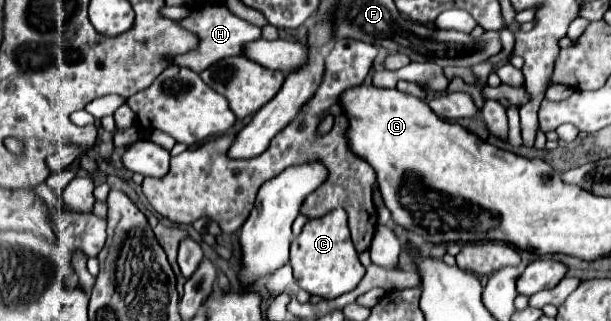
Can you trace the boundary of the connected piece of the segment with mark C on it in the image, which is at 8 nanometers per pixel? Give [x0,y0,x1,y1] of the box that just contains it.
[290,209,366,299]

